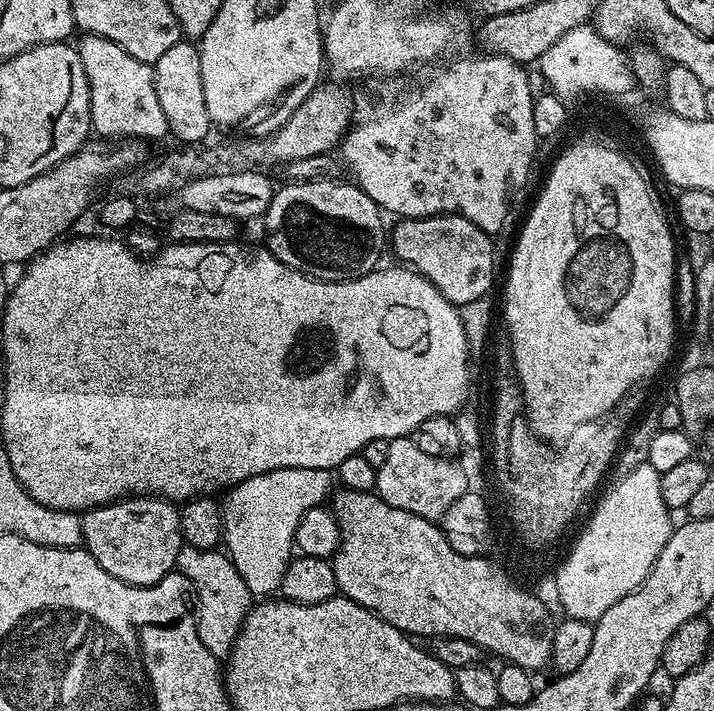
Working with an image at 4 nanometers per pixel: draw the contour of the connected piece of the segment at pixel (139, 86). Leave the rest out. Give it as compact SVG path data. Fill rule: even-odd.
M101 36L79 37L78 51L82 58L82 70L86 70L86 78L90 86L90 118L92 119L92 132L100 138L111 138L113 141L129 138L143 138L160 140L169 135L166 114L162 114L162 106L158 103L158 93L154 90L154 74L152 65L126 54L122 46L110 42Z

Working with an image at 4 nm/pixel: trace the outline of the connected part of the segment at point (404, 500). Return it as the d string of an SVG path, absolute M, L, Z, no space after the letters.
M400 436L388 441L386 458L382 466L376 469L377 496L398 510L418 514L433 522L443 521L445 514L451 510L467 491L466 477L462 474L459 463L446 456L426 454L416 444L415 439Z

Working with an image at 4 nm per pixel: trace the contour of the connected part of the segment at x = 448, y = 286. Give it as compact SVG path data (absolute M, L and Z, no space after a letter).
M427 216L426 218L422 218L421 220L405 220L401 219L399 221L400 224L396 229L391 229L390 232L390 248L396 251L397 261L403 262L407 267L411 268L412 271L417 272L418 275L424 276L428 279L430 283L432 283L436 289L442 294L442 298L446 298L452 304L457 306L464 305L468 302L473 302L475 299L480 299L483 296L489 295L492 292L492 271L496 268L496 256L492 253L492 240L493 237L489 235L489 233L483 232L478 226L474 226L474 222L470 222L466 218L462 218L461 216Z

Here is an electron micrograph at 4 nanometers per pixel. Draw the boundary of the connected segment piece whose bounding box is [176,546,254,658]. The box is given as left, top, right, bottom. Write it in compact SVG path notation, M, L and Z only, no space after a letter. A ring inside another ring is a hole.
M185 546L178 554L176 568L192 583L196 629L202 646L206 646L206 650L210 650L214 657L227 657L254 603L252 593L246 590L246 582L242 582L242 574L238 574L228 555L216 548Z

